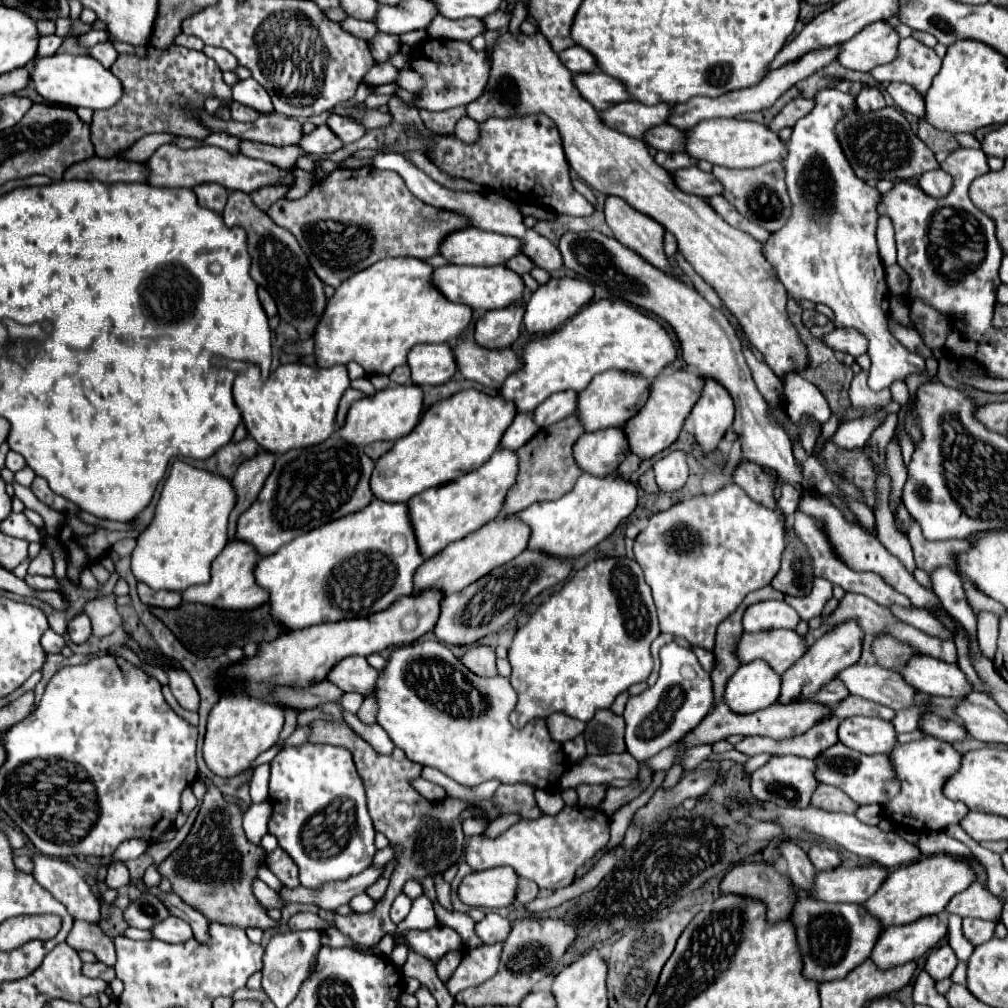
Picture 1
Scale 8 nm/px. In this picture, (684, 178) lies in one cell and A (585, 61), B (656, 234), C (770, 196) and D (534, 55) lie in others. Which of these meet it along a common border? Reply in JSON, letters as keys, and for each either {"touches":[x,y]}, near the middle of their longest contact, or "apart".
{"A":"apart","B":"apart","C":{"touches":[718,182]},"D":{"touches":[681,189]}}

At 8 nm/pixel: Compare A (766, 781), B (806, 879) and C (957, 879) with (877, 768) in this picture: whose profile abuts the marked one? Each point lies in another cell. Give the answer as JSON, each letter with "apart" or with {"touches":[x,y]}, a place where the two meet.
{"A":{"touches":[813,772]},"B":"apart","C":"apart"}

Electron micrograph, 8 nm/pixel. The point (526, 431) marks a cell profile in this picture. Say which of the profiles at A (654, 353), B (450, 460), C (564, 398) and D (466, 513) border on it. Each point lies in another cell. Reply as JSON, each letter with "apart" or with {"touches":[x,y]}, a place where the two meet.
{"A":{"touches":[523,413]},"B":{"touches":[504,431]},"C":{"touches":[533,421]},"D":{"touches":[506,448]}}

